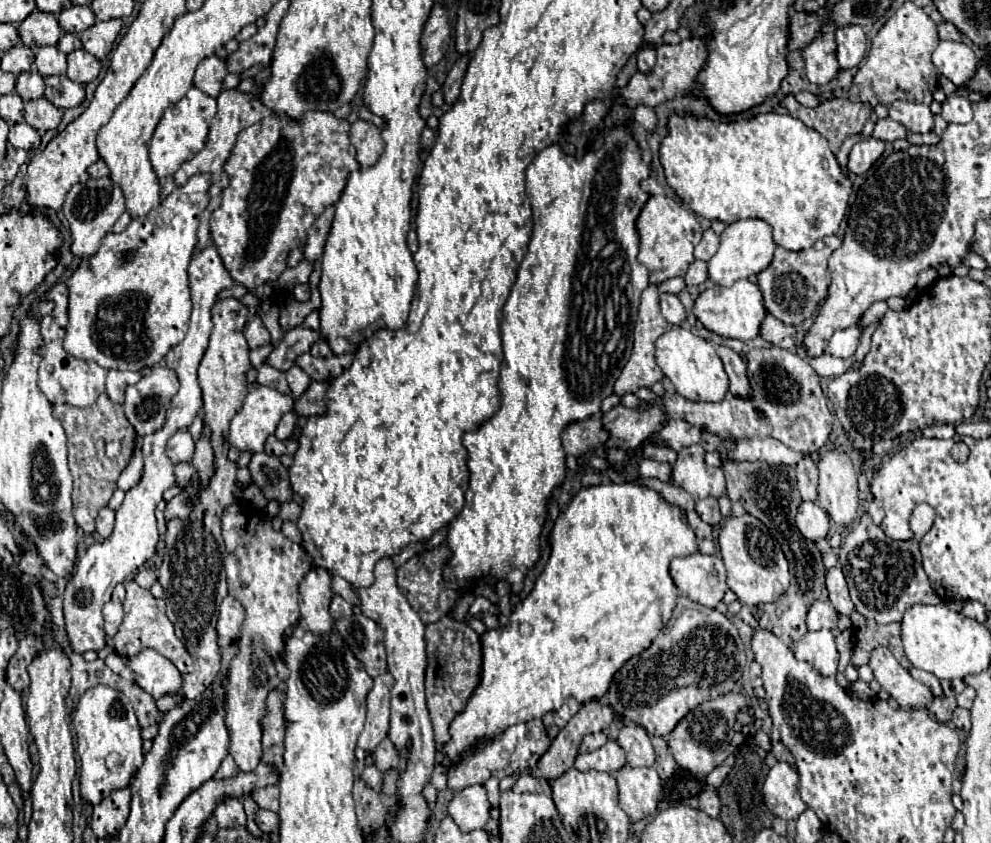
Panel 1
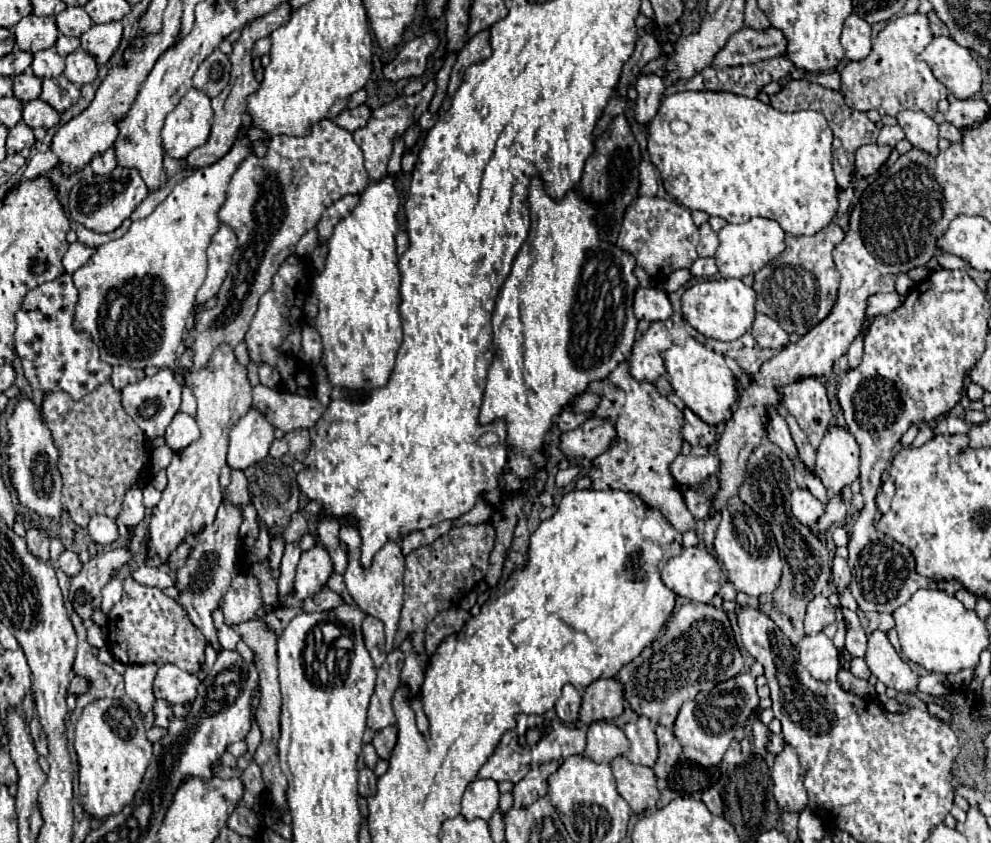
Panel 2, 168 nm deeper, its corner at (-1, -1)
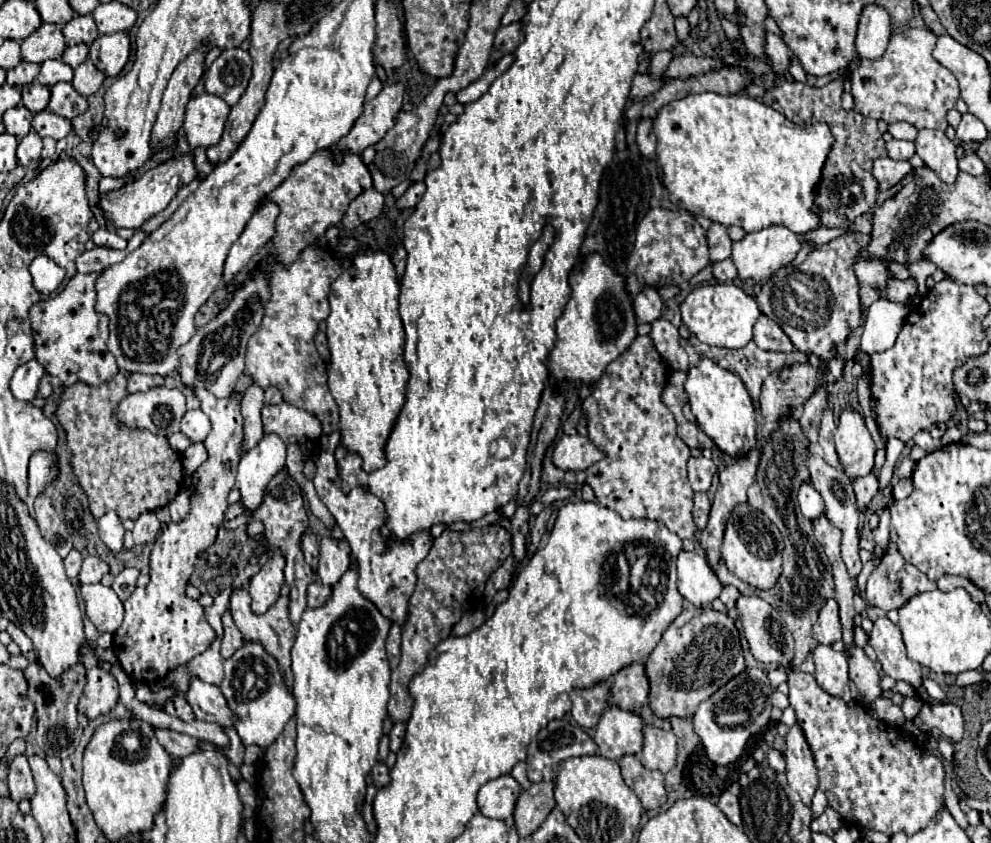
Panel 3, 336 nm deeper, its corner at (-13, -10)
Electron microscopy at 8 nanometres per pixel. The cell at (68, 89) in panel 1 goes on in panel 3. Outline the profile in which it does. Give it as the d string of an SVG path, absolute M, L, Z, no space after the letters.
M56 83L50 89L50 103L48 109L60 117L72 119L76 115L82 115L88 109L86 97L82 97L70 83Z

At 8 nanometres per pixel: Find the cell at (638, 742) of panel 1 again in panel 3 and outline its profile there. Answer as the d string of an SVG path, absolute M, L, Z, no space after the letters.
M644 727L644 749L640 761L648 769L668 773L676 763L676 735L658 727Z

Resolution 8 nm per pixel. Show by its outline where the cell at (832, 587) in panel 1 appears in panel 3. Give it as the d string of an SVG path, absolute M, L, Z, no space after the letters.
M810 453L808 457L808 469L810 469L810 481L812 485L818 489L818 493L822 495L826 507L824 507L824 515L832 521L832 525L836 525L842 531L842 559L848 567L848 573L852 577L858 577L860 569L862 569L862 561L860 561L860 533L858 533L858 523L860 523L860 511L856 505L856 497L852 491L852 479L840 471L830 467L822 457Z

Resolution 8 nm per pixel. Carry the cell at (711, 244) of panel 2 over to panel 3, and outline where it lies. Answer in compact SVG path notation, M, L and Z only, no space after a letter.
M712 223L712 227L706 233L708 237L708 247L710 247L710 261L724 261L732 253L732 241L726 233L726 227L720 223Z

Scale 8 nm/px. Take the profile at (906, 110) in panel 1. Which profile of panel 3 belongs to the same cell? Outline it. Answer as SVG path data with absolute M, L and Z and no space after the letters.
M918 131L916 153L944 183L954 183L958 177L958 159L954 151L956 145L946 137L944 131Z

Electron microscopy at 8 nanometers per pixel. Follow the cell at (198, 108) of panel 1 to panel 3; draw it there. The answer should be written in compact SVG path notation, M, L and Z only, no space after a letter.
M204 93L192 97L186 107L184 131L192 149L198 145L212 147L220 141L226 117L230 113L230 105L216 95Z

